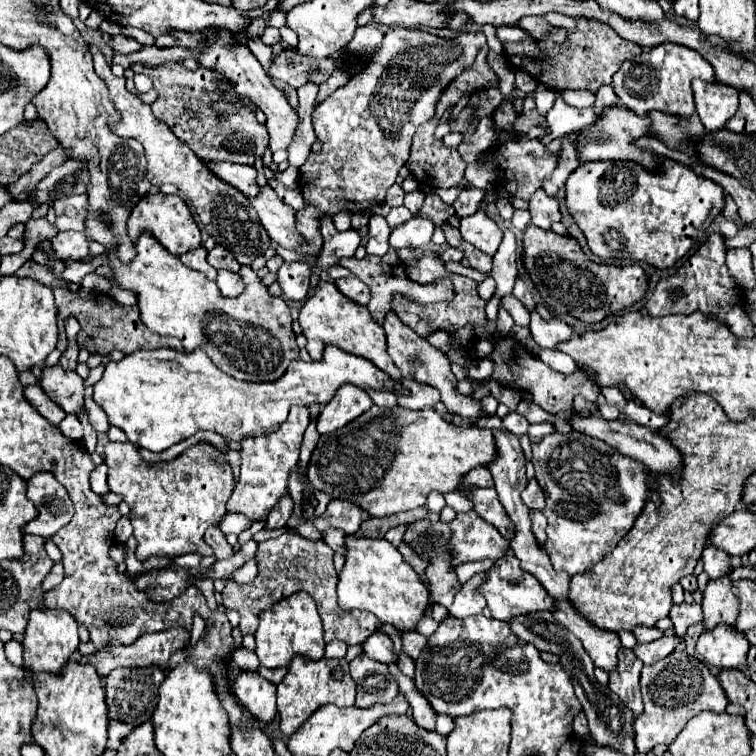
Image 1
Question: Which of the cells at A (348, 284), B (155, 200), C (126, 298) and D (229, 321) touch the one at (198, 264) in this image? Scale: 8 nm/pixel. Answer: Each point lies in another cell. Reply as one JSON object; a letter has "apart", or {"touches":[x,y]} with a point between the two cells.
{"A":"apart","B":{"touches":[191,250]},"C":"apart","D":{"touches":[195,270]}}

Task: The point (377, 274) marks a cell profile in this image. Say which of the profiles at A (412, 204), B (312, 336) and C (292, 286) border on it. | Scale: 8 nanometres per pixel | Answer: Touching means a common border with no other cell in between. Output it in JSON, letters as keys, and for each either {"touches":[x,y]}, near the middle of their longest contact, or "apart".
{"A":"apart","B":{"touches":[372,317]},"C":"apart"}

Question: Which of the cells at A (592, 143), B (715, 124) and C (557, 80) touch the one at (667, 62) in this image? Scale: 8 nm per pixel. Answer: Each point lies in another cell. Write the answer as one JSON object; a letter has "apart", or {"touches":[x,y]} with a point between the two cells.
{"A":{"touches":[631,110]},"B":{"touches":[693,92]},"C":{"touches":[622,64]}}

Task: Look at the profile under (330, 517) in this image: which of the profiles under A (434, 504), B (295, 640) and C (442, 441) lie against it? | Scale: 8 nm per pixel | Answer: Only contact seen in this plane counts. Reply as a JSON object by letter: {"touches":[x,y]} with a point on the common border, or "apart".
{"A":"apart","B":"apart","C":{"touches":[353,504]}}

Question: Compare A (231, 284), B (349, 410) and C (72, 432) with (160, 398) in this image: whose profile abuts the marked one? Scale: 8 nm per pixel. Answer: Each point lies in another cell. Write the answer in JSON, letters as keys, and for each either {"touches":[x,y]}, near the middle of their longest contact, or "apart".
{"A":"apart","B":{"touches":[341,386]},"C":"apart"}

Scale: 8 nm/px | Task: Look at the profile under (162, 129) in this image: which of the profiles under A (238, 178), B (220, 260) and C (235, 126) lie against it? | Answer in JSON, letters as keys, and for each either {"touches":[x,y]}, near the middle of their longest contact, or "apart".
{"A":{"touches":[226,181]},"B":{"touches":[231,253]},"C":{"touches":[176,135]}}

